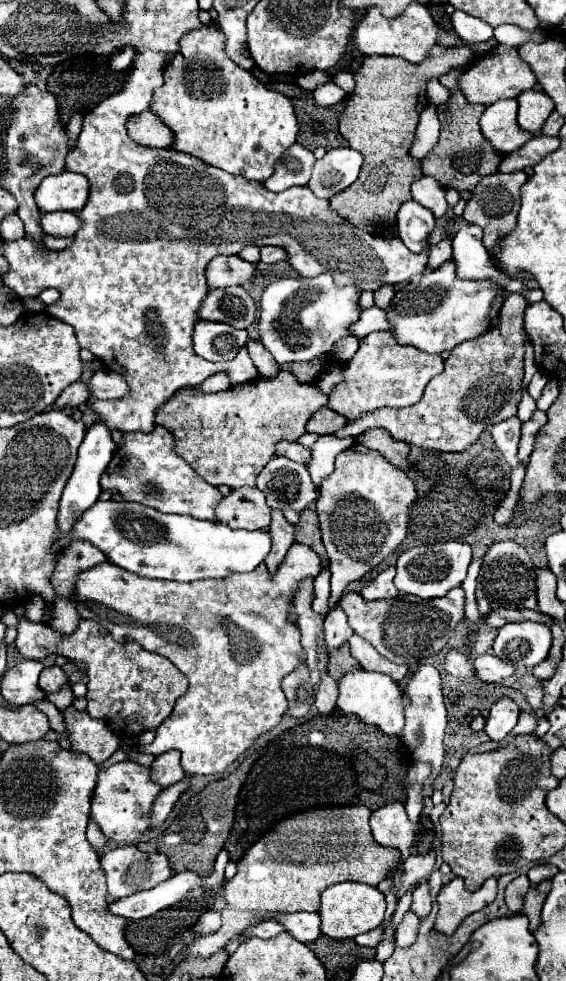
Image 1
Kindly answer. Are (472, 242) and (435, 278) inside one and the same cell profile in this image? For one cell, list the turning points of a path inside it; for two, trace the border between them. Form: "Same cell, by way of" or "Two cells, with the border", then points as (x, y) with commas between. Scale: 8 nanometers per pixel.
Two cells, with the border (452, 258), (456, 262), (458, 277), (473, 280), (493, 279), (505, 291)

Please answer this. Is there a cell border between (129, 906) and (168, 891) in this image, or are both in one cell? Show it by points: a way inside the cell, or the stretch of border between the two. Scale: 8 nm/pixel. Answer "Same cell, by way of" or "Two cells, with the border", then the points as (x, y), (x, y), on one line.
Same cell, by way of (148, 896)

